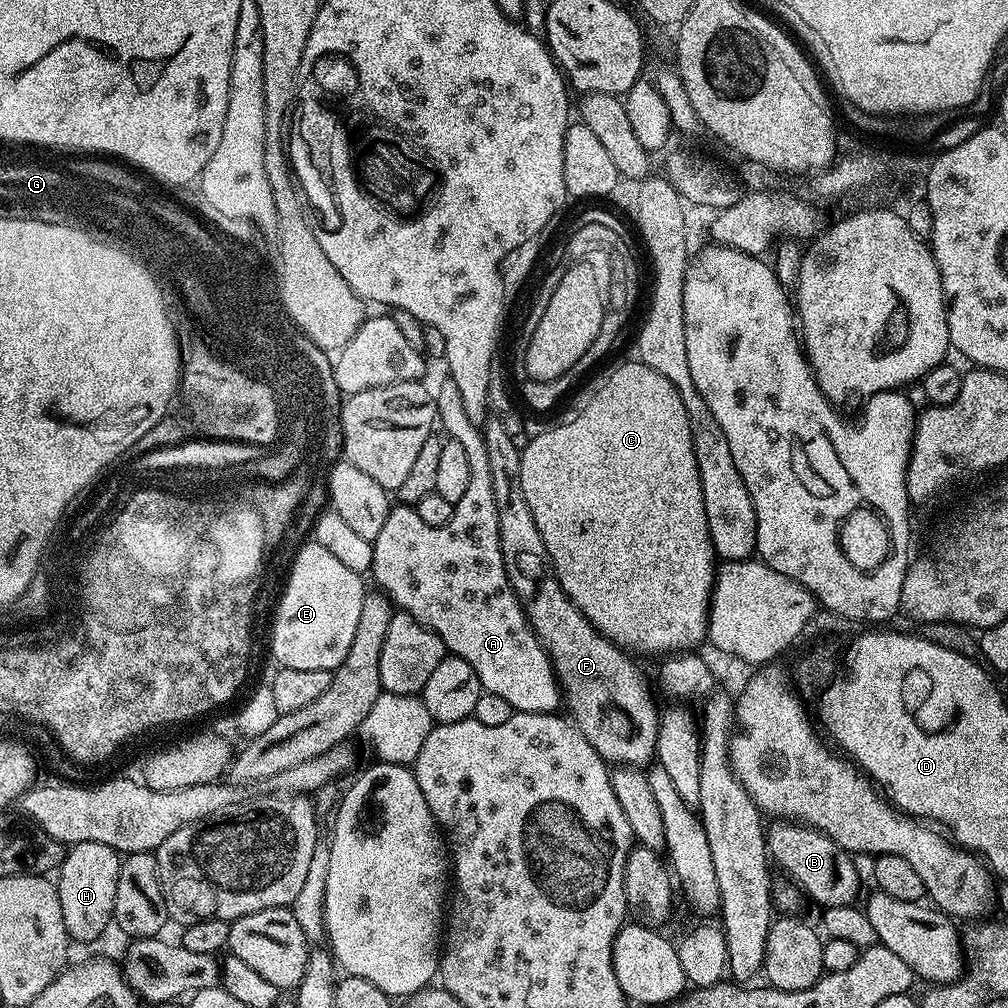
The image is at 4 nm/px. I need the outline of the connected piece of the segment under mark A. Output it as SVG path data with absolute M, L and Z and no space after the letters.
M444 378L434 388L434 395L439 427L444 427L447 435L462 442L462 447L466 449L470 461L470 486L455 504L454 518L442 526L426 526L426 522L417 520L415 507L401 503L389 507L386 522L382 530L378 530L378 538L372 541L374 558L370 576L376 579L375 587L399 611L410 614L431 632L437 632L451 655L474 666L474 674L478 674L483 691L498 694L498 698L510 702L510 706L518 712L555 713L559 709L556 707L562 704L560 681L552 669L548 651L541 646L540 639L530 626L506 574L498 530L498 506L494 502L494 482L490 480L490 457L486 454L481 425L470 422L462 406L462 394L458 394L458 386L454 386L451 378Z

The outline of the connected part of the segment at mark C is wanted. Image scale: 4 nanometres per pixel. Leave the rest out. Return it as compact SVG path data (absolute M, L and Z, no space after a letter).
M639 362L614 369L612 377L601 386L596 397L573 420L568 420L557 428L548 428L545 432L536 432L529 445L521 451L520 461L522 494L526 498L526 506L530 506L530 514L534 514L534 522L538 522L538 534L542 534L542 542L546 542L552 569L556 571L558 582L562 582L562 590L566 590L574 606L578 606L578 610L596 627L597 632L601 632L617 648L631 650L633 653L684 654L689 650L699 649L696 647L705 643L708 634L708 605L712 603L712 588L716 584L718 557L710 538L710 526L706 522L700 467L694 454L686 406L682 406L682 398L678 398L678 390L674 390L670 378Z

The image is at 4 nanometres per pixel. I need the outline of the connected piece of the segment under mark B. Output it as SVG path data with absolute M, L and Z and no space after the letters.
M780 818L766 828L768 855L777 869L785 872L787 879L800 889L805 897L820 904L821 909L843 904L856 904L860 892L860 872L856 869L853 853L840 848L826 834L799 822Z

